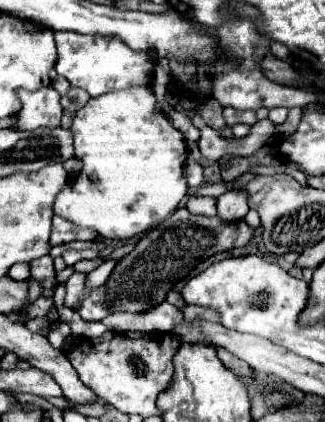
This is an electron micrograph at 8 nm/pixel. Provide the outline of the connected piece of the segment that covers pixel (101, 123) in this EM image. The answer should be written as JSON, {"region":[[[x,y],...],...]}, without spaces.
{"region":[[[131,87],[89,99],[85,107],[77,111],[69,131],[73,133],[73,149],[83,163],[83,169],[73,179],[67,179],[63,191],[55,197],[55,215],[93,229],[107,239],[131,239],[149,231],[155,223],[163,223],[163,219],[181,205],[189,189],[183,175],[189,157],[187,143],[179,129],[175,129],[163,115],[153,113],[153,105],[155,95],[151,87]]]}

